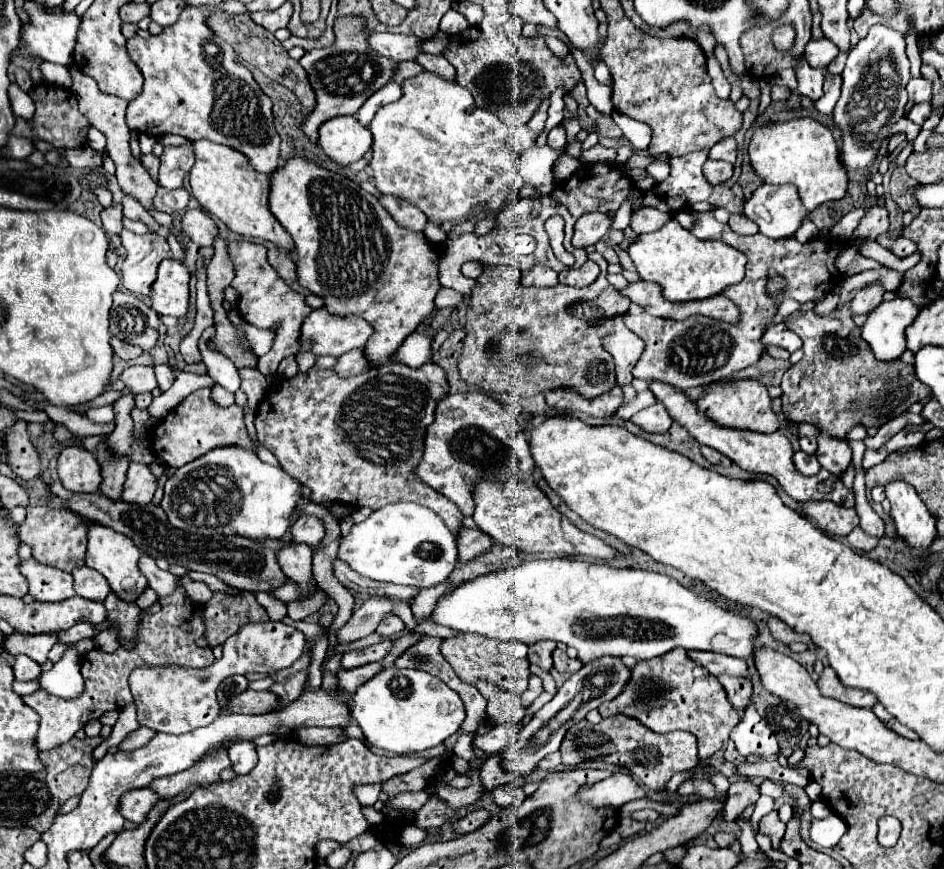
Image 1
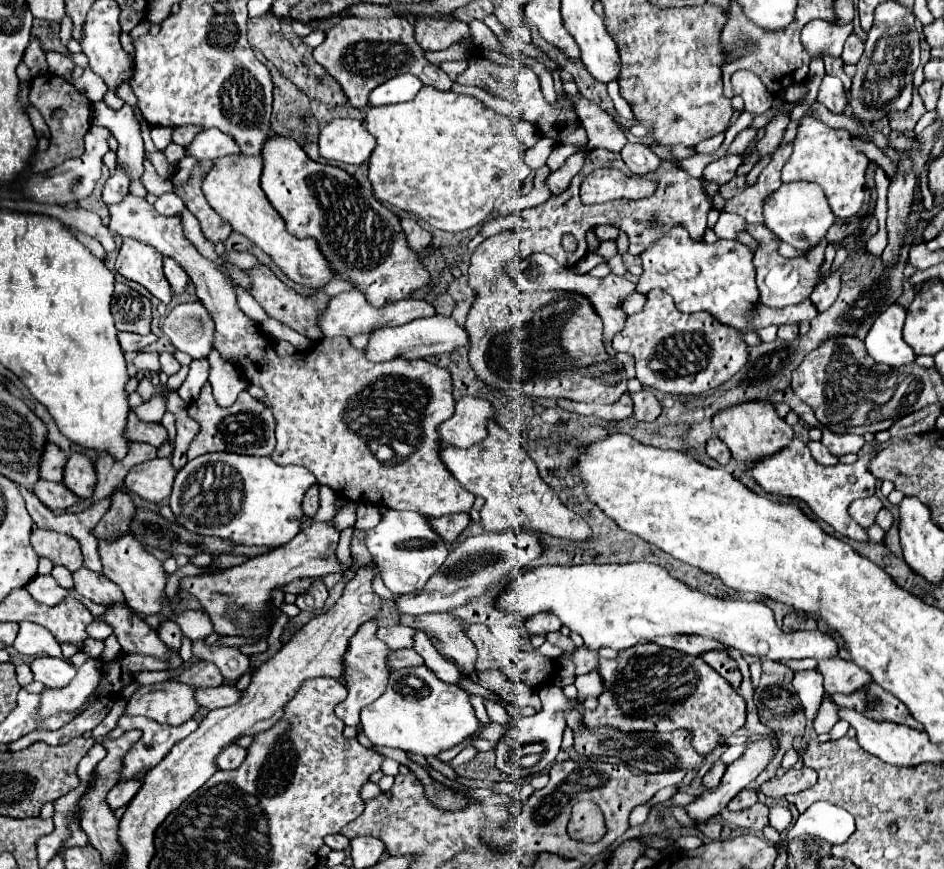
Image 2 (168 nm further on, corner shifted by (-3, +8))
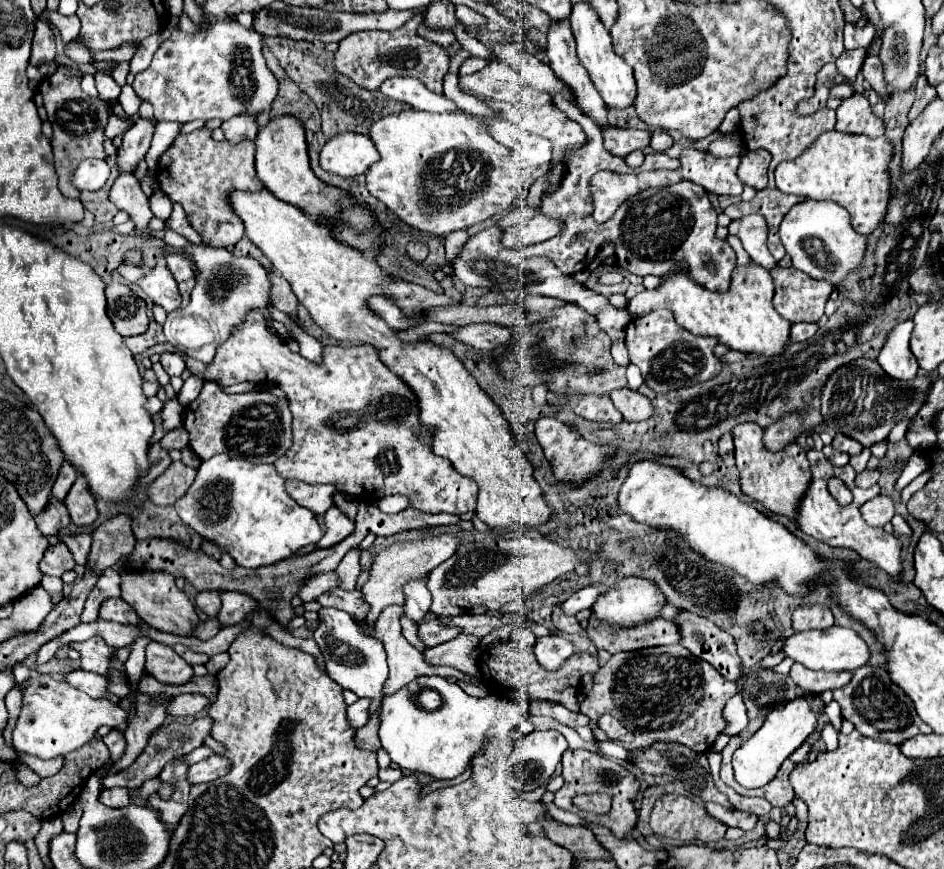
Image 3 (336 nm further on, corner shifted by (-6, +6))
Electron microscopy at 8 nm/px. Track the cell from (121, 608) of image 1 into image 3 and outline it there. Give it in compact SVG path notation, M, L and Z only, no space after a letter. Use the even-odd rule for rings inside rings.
M150 642L146 646L146 670L160 682L184 684L194 672L188 662L184 662L170 646L160 642Z

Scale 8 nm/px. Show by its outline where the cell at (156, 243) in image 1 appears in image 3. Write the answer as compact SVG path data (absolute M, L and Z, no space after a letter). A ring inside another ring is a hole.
M156 264L154 268L150 268L138 280L138 286L150 296L150 300L154 304L162 306L166 312L176 310L182 302L182 298L178 294L178 284L164 264Z

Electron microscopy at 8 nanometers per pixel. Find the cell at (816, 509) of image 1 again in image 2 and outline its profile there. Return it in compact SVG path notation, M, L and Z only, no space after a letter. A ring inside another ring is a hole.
M869 496L869 498L859 498L849 506L849 514L855 518L857 524L869 528L875 522L877 512L881 510L883 502L877 496Z

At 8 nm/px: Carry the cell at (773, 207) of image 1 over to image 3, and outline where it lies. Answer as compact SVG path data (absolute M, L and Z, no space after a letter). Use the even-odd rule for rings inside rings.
M804 198L800 204L794 204L784 220L780 222L780 240L786 252L792 258L792 266L800 268L812 278L830 280L836 288L840 280L848 274L850 268L858 268L866 248L866 236L854 232L850 226L848 212L830 200L812 200ZM822 244L822 250L820 250ZM826 250L826 264L820 260L820 252Z

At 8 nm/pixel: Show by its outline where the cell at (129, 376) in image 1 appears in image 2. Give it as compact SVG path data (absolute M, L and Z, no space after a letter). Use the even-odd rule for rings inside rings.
M139 352L133 360L133 364L139 368L139 370L147 370L147 372L159 372L159 358L157 358L157 352Z

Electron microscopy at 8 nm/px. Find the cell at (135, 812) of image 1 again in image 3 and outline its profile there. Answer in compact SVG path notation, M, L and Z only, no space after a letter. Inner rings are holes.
M104 788L100 792L100 802L108 808L124 808L130 804L130 790L128 788Z

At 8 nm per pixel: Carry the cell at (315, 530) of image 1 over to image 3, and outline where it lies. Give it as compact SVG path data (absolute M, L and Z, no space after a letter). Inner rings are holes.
M286 480L286 492L304 508L312 510L316 516L322 516L328 508L332 508L332 496L336 488L332 484L306 484L298 480Z

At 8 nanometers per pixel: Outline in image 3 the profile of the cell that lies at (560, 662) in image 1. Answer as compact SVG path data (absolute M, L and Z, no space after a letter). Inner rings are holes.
M554 608L552 612L552 622L554 622L554 628L564 632L564 634L582 634L582 628L578 624L578 620L574 616L564 616L560 608Z

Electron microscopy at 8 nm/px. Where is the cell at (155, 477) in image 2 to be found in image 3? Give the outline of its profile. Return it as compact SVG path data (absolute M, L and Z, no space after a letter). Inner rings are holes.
M172 462L164 474L160 474L152 484L146 486L146 496L158 506L174 504L194 482L196 470L182 462Z

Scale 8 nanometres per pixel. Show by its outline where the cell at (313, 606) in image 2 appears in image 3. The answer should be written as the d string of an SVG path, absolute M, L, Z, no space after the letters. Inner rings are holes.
M322 608L318 612L318 620L320 620L320 626L314 632L314 640L318 642L318 646L322 650L328 676L334 682L338 682L342 688L348 688L354 694L358 694L360 698L364 698L364 696L372 698L372 704L369 707L370 719L380 706L382 684L388 678L384 646L376 638L360 632L356 622L352 620L352 616L348 616L346 612L340 612L336 608Z

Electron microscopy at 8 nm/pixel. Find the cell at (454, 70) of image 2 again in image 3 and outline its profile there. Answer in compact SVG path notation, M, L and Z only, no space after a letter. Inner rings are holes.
M466 58L460 66L460 74L474 74L478 70L482 70L488 62L482 60L482 58Z

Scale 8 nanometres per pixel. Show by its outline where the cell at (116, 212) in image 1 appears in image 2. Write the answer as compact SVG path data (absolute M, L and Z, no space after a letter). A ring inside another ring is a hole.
M115 168L111 178L105 182L103 202L105 204L121 202L121 198L125 198L127 192L129 192L129 176L127 176L127 172L123 168Z

